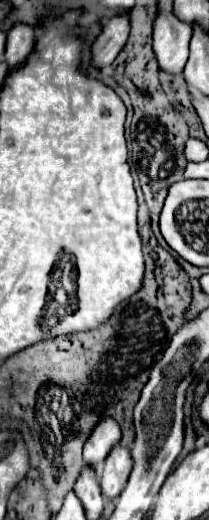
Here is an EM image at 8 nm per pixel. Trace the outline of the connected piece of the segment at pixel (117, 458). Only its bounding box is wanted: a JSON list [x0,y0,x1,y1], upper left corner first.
[101,443,133,499]

